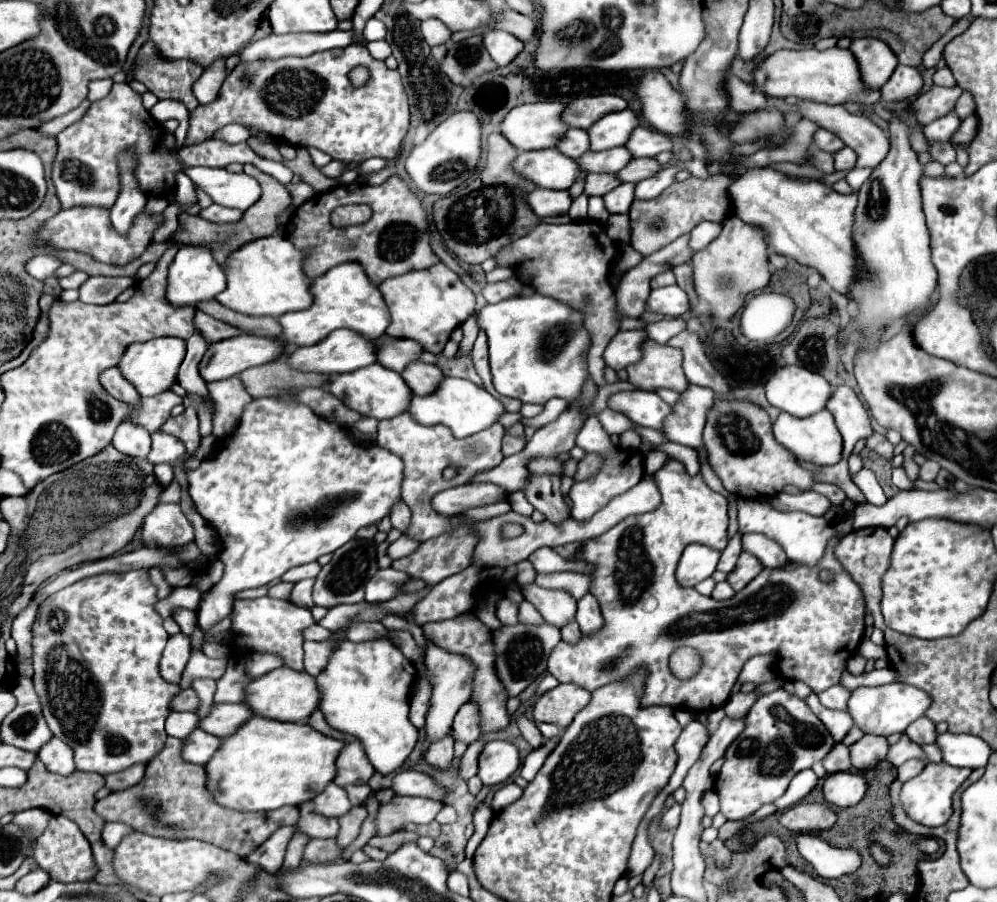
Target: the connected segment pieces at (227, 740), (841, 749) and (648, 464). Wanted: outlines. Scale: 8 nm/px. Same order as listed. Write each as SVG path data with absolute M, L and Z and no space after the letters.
M250 717L236 733L224 737L212 759L204 765L206 771L206 791L222 807L236 811L272 811L284 805L300 805L308 799L314 799L334 777L336 777L336 755L342 747L342 741L324 737L302 723L282 723L264 717Z
M836 743L832 747L832 751L822 759L824 769L828 773L838 773L838 771L848 771L850 765L850 755L848 755L848 747L844 743Z
M652 449L644 457L644 469L646 469L646 473L656 473L660 467L664 467L666 461L670 461L670 457L664 451Z

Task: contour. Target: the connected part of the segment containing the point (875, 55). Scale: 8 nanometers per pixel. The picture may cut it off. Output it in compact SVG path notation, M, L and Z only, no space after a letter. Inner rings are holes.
M854 39L850 51L856 55L864 85L868 85L868 89L872 91L878 91L890 79L898 65L892 49L880 39Z

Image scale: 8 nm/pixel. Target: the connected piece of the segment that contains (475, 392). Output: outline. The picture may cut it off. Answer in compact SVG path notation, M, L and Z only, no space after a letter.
M444 377L432 395L424 395L424 397L412 395L406 411L420 425L450 427L454 431L454 437L458 437L458 439L474 435L474 433L494 425L496 419L504 413L500 401L494 399L484 387L478 387L466 379L452 379L452 377Z

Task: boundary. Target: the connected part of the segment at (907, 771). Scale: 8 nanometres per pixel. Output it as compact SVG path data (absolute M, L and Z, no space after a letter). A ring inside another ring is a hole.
M914 759L906 761L904 765L898 767L898 779L904 783L904 781L912 779L914 775L918 775L922 769L924 769L924 765L920 765L920 761L914 761Z

